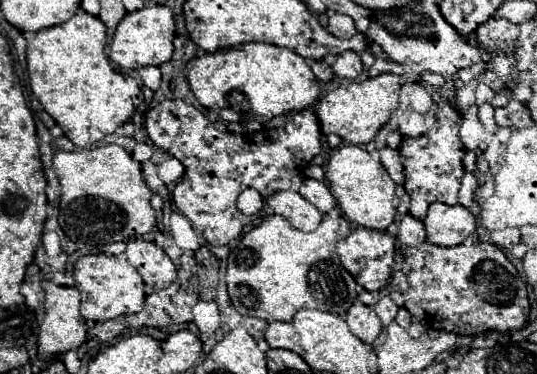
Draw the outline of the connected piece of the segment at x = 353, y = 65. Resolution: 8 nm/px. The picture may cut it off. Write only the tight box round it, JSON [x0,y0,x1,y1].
[333,51,363,79]

